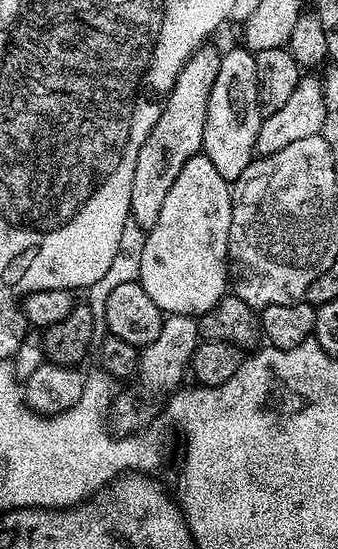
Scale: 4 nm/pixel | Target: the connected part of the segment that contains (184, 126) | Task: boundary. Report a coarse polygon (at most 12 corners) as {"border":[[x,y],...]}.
{"border":[[220,50],[187,60],[133,171],[130,220],[145,231],[202,150]]}

